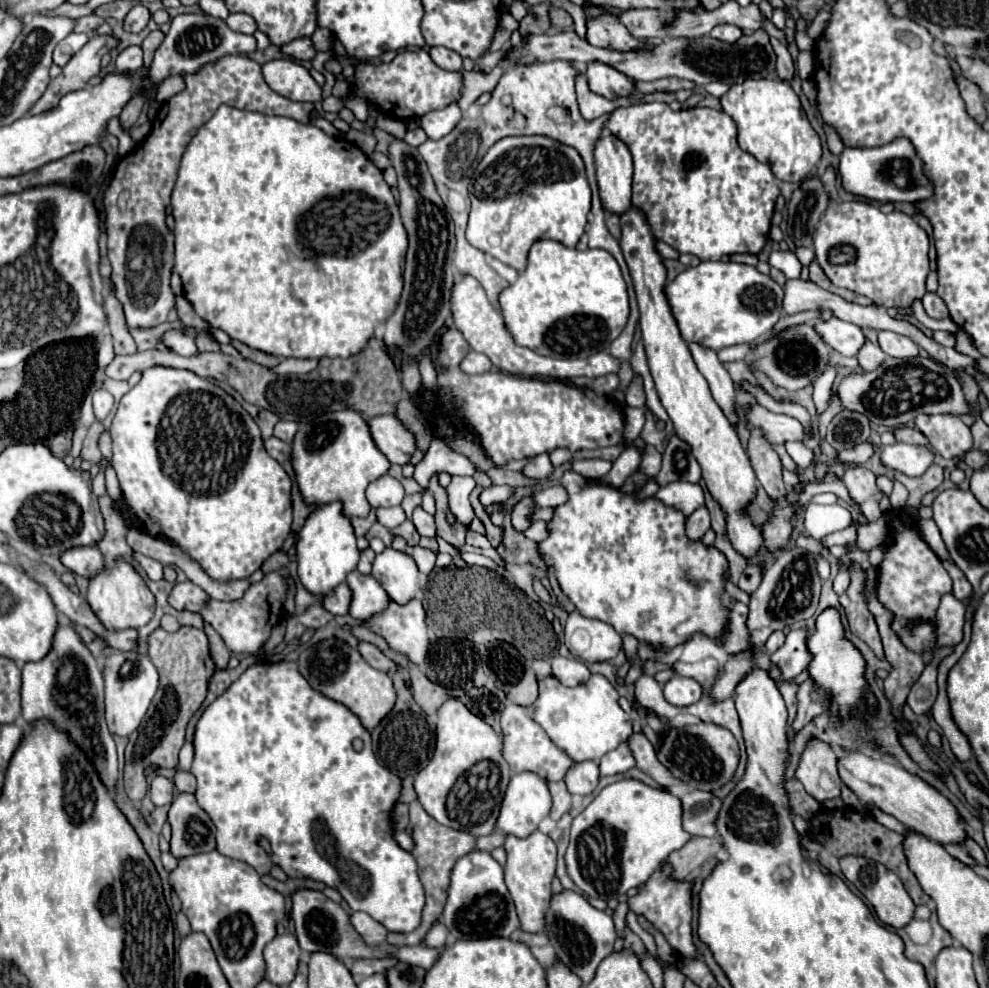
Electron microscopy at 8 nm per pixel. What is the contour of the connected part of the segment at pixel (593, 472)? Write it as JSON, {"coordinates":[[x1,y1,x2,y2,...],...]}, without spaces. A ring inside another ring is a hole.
{"coordinates":[[574,459,570,465,576,473,580,473,586,479,600,479,612,469,612,463,604,461,604,459]]}

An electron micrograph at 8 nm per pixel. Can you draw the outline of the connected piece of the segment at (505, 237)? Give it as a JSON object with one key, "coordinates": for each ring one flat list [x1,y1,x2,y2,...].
{"coordinates":[[550,137,500,139,478,163,468,189,472,211,466,239,486,255,486,263,508,283,514,283,518,271,524,271,532,243,552,239,574,247,584,235,590,213,590,185,582,157,576,149]]}

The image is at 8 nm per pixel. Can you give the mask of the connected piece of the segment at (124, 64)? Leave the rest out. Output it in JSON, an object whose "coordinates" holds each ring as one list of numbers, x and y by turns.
{"coordinates":[[130,45,124,51,120,51,116,59,116,71,136,71,140,69,142,63,142,47,140,45]]}

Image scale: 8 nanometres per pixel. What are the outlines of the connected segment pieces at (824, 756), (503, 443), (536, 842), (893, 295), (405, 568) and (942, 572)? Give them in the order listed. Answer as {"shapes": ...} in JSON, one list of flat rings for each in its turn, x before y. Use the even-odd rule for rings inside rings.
{"shapes":[[[818,737,806,741,806,749,796,769,796,779,820,803,840,795,842,781,838,775,836,761,836,753,828,743,820,741]],[[446,329,442,333,438,361,446,371,438,373,438,385,456,395,456,421,468,421,482,449,494,463,502,465,512,459,530,459,560,447,574,453,580,449,600,449,622,443,624,415,608,397,562,381,516,377,500,371,466,375,460,371,460,361,468,349,470,347,458,329]],[[536,829,524,839,506,835,504,849,508,853,508,861,504,865,504,877,506,877,508,891,514,899,522,929,530,933,540,933,544,927,544,913,548,909,550,895,552,895,550,883,556,869,556,843,546,833]],[[864,201,830,203,824,217,818,221,814,251,816,261,826,277,836,285,858,295,870,297,876,305,912,307,926,293,926,275,930,239,926,231,906,213,882,213,878,207]],[[392,547,376,555,372,563,374,579,396,603,408,603,418,593,418,567,416,563]],[[890,511,890,523,888,523,888,545,884,551,884,559,878,567,878,577,876,577,876,589,878,589,878,601,892,613,892,629,896,629,896,635,900,637,900,641,904,643,906,649,920,653,920,649,928,649,928,641,932,641,932,625,912,625,912,633,904,633,904,629,900,629,900,617,904,617,904,621,920,621,920,617,932,617,932,613,936,613,936,605,940,603,940,597,944,593,952,593,952,579,948,575,948,571,944,569,940,557,930,549,930,545,922,539,916,521,902,511]]]}

